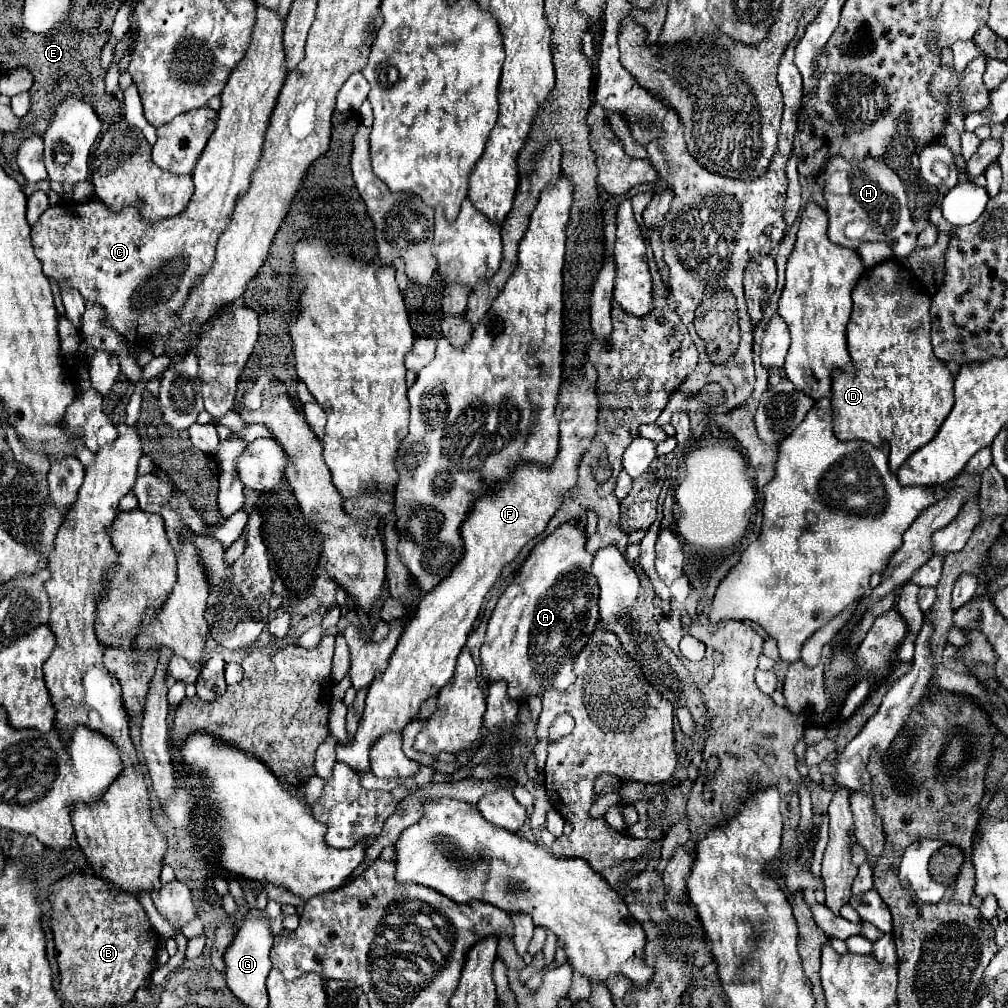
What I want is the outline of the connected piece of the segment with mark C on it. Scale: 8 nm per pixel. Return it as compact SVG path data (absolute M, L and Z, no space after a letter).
M258 5L252 43L244 55L244 61L240 61L240 65L228 79L228 85L224 87L216 131L208 139L208 145L192 171L192 181L196 189L188 207L180 215L152 223L144 219L140 215L140 209L136 209L134 205L128 205L118 213L112 213L110 209L104 209L104 205L98 199L92 199L84 205L60 203L56 207L48 207L48 211L44 211L40 219L32 225L32 247L36 251L38 261L42 263L44 275L54 277L56 281L64 277L68 285L76 287L84 295L86 301L98 301L100 305L104 305L108 313L108 325L112 325L130 343L146 341L152 333L158 333L164 339L168 339L172 329L176 327L176 309L184 305L188 291L196 285L200 275L208 273L208 269L214 263L214 247L218 243L218 237L230 223L230 215L236 207L236 201L250 187L252 173L256 171L262 155L270 115L276 107L278 95L288 75L284 51L284 25L286 19L282 19L276 11Z

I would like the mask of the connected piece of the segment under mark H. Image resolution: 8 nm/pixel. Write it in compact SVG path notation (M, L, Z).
M834 155L824 169L824 199L826 199L826 213L828 213L828 237L834 243L840 243L850 249L858 249L862 241L886 241L892 245L896 257L906 259L914 251L920 251L922 247L918 245L918 233L916 227L910 219L908 211L908 195L904 191L904 185L900 177L880 159L866 157L852 165L848 159L842 155Z

